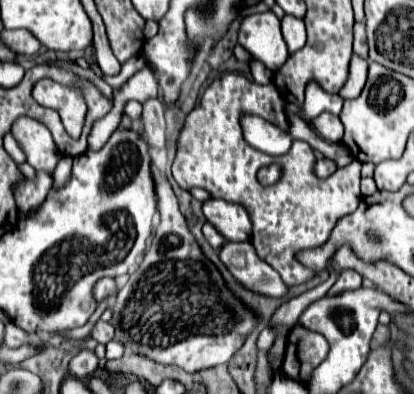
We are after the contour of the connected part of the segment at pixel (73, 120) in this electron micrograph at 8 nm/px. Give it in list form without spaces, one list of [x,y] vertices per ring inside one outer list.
[[[43,78],[33,88],[33,98],[47,108],[55,108],[61,114],[63,126],[71,138],[79,138],[83,118],[87,112],[85,100],[77,88],[61,86],[49,78]]]

